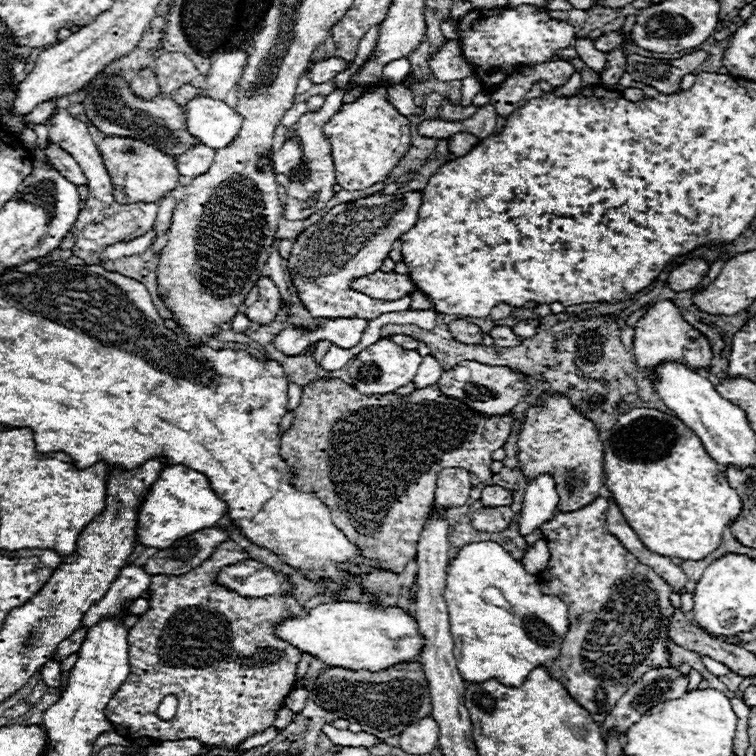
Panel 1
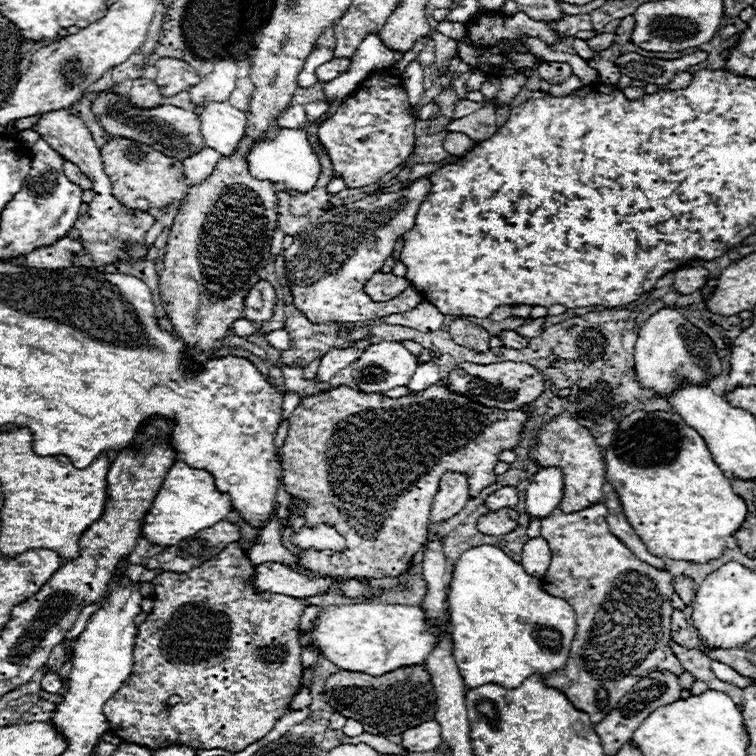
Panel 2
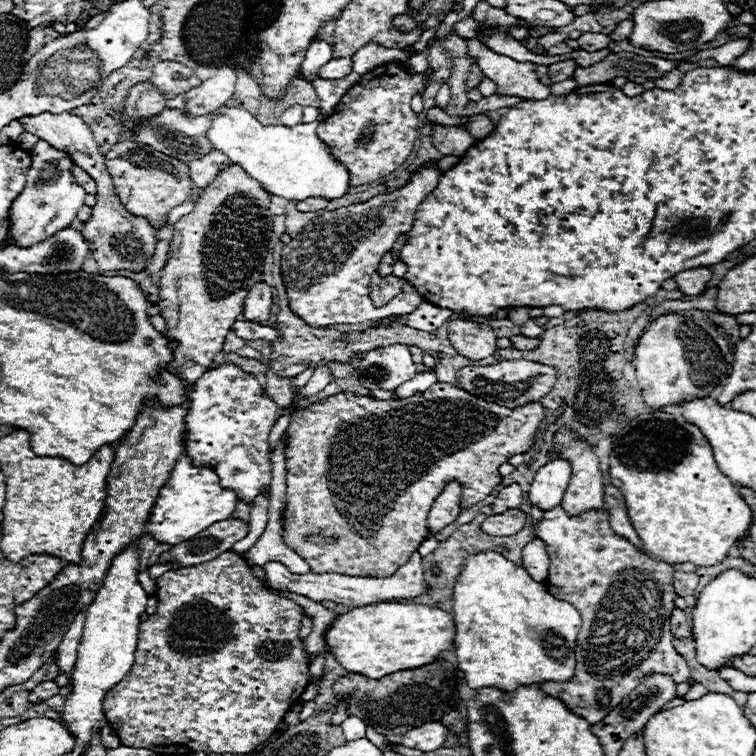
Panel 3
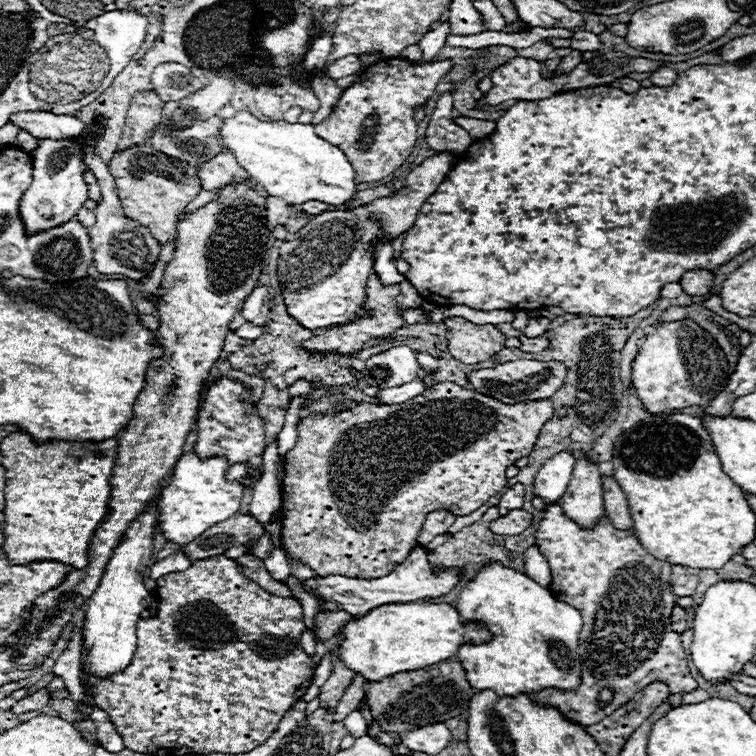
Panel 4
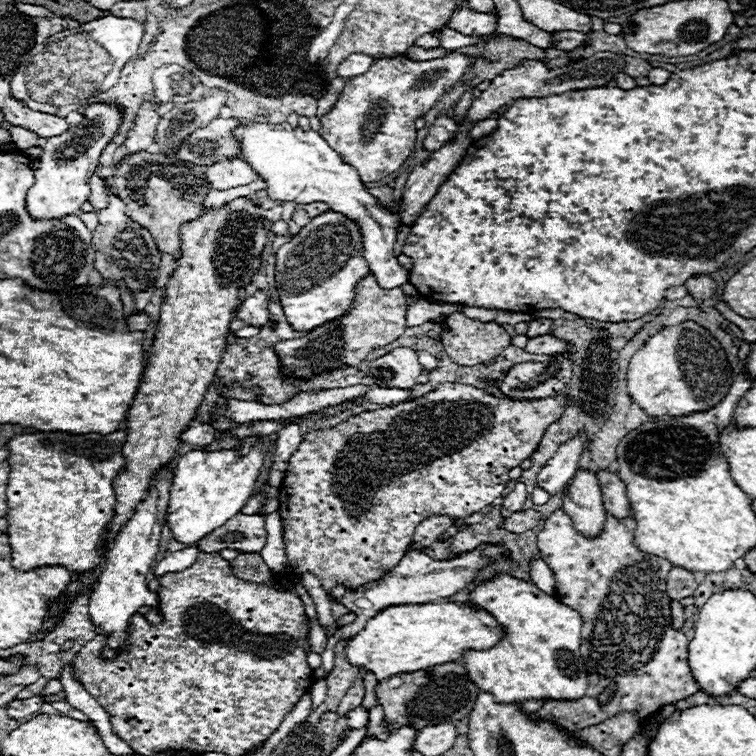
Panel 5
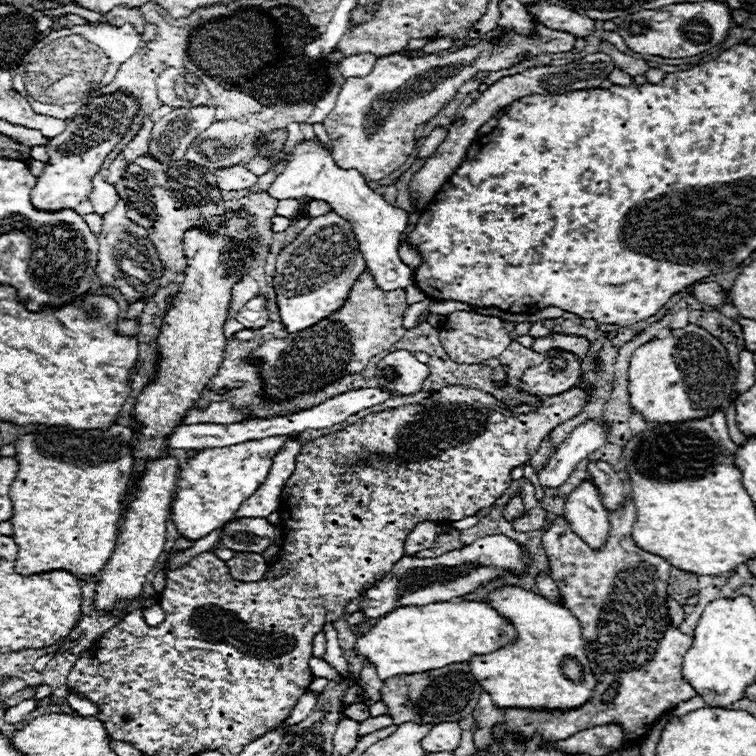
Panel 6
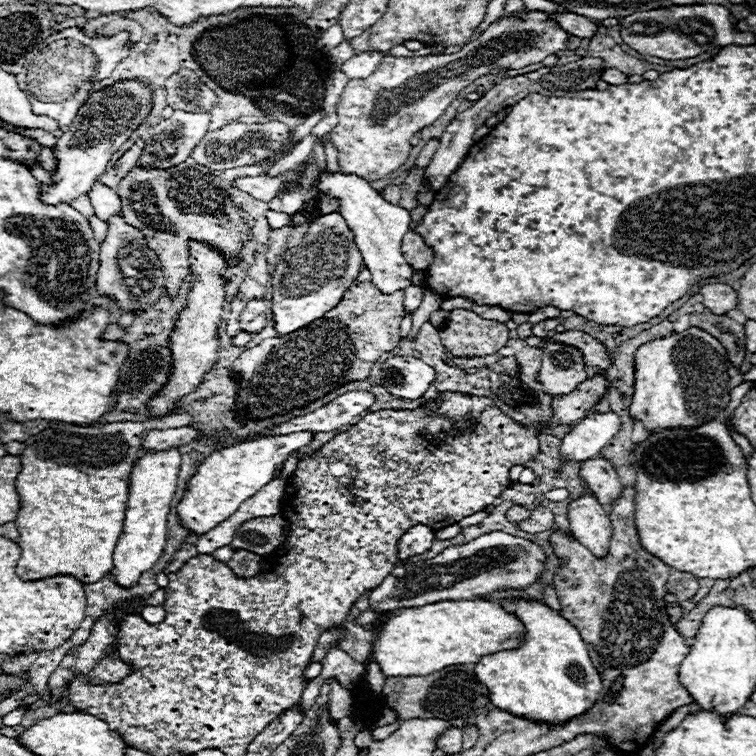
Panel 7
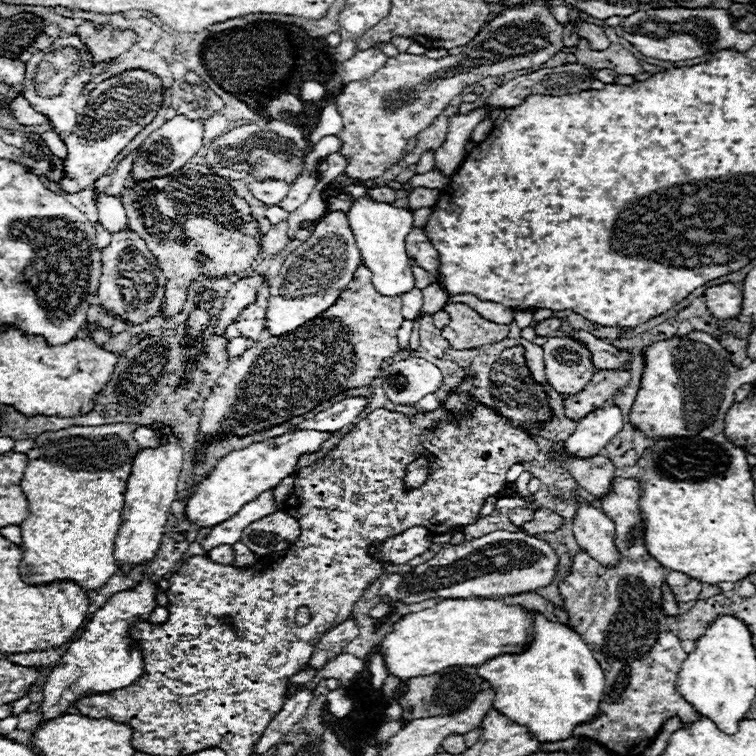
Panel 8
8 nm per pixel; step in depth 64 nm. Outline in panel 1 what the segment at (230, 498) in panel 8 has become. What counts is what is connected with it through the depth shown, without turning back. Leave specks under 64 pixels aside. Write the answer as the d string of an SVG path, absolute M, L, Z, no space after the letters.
M186 466L166 468L160 478L150 486L144 502L138 508L136 520L136 542L148 548L168 548L172 542L198 532L202 528L212 528L226 514L226 502L222 502L210 488L208 478Z

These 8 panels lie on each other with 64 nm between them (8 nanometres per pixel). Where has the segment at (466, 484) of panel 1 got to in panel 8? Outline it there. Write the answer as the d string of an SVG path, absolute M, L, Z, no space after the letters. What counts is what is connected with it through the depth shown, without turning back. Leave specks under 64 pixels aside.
M414 526L394 536L392 540L386 540L378 556L384 558L388 564L406 564L414 556L424 554L430 548L430 544L430 532L424 526Z

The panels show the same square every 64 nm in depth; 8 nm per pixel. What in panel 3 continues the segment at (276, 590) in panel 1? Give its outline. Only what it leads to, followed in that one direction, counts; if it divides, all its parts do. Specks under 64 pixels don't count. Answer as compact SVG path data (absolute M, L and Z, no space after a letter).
M418 552L410 556L410 560L394 574L388 578L352 578L352 576L342 576L342 574L292 574L284 564L280 562L268 562L262 566L266 584L274 590L284 590L284 592L294 592L300 596L306 596L310 600L334 600L338 604L344 604L346 608L356 608L356 606L366 606L366 604L376 604L382 600L392 600L392 598L412 598L424 592L424 572L422 572L422 558Z

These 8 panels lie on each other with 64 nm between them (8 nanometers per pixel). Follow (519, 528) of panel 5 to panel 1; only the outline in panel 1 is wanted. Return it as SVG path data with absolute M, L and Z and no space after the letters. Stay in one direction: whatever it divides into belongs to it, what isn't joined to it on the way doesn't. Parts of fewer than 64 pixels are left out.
M508 506L482 508L472 514L472 526L482 532L502 532L514 520L514 512Z

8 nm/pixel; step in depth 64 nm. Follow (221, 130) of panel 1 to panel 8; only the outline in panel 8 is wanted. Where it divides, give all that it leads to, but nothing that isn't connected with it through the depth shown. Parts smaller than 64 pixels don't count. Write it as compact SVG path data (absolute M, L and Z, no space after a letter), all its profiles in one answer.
M336 184L344 194L352 196L352 208L346 212L350 220L350 228L356 238L356 246L360 248L362 262L372 272L372 284L374 288L384 296L396 296L404 294L414 288L414 274L408 264L404 238L412 230L412 212L404 208L396 208L386 202L374 202L368 198L368 188L362 184L350 184L340 186Z

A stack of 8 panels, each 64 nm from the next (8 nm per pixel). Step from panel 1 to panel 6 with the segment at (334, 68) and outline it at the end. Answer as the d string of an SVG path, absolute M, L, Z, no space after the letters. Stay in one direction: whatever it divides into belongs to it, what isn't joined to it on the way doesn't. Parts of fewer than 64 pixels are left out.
M356 54L356 56L348 56L338 64L338 72L344 78L352 78L352 76L366 76L368 72L372 72L376 62L374 54Z

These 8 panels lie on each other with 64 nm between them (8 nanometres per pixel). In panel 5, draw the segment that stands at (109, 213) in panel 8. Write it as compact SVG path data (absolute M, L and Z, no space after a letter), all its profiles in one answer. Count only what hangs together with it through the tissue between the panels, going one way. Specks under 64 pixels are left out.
M96 174L90 178L90 188L92 188L92 196L88 198L90 202L92 202L92 206L94 206L94 210L100 210L100 208L104 208L108 202L108 196L106 196L106 192L104 192L104 182L102 182L102 178L98 178Z

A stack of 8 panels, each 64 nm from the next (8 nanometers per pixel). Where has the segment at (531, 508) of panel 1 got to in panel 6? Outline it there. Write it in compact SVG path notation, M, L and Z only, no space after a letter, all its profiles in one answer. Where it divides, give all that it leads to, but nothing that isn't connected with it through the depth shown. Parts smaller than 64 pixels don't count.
M586 422L578 426L556 450L556 454L550 458L548 466L544 466L538 472L538 482L546 488L560 488L568 476L576 470L576 464L590 456L600 444L604 442L606 432L604 424L600 422Z

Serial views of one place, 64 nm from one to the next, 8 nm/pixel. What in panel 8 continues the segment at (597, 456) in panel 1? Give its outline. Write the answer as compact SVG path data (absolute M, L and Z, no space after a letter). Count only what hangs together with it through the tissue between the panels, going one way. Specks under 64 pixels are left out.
M582 502L572 520L572 532L578 546L584 548L600 564L618 564L620 556L614 548L614 524L612 520L590 502Z

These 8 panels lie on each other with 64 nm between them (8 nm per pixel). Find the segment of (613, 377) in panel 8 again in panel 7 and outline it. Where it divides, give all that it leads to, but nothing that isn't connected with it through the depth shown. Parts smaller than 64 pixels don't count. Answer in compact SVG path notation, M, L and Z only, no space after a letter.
M594 376L586 382L582 382L574 392L554 396L552 398L552 418L548 420L548 426L560 426L560 424L572 424L582 420L602 398L606 392L606 378Z

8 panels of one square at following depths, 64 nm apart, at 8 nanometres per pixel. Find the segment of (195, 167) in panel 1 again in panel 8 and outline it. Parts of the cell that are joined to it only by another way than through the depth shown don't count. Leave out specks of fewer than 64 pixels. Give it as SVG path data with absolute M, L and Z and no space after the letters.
M254 180L248 184L248 190L264 204L278 204L286 196L288 184L282 180Z

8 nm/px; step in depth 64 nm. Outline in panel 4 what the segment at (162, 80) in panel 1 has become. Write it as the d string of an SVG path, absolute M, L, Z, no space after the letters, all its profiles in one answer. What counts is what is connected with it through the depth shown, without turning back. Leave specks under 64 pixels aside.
M176 62L158 64L152 72L152 90L162 96L164 102L182 100L184 96L196 92L196 88L204 86L186 66Z

